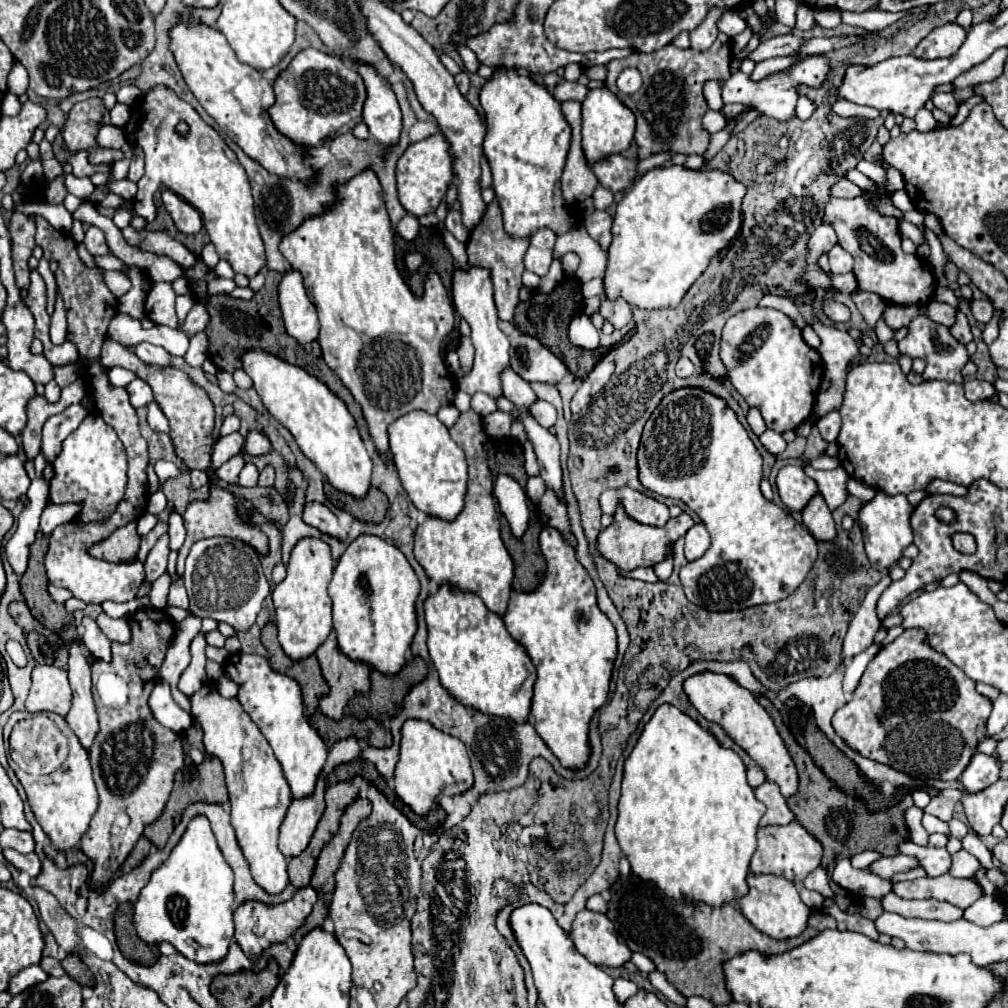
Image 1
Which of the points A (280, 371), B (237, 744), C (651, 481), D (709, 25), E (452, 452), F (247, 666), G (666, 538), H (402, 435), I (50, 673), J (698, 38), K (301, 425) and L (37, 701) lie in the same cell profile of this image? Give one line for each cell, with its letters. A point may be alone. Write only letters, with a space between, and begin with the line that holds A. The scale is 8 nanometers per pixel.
A K
B
C
D J
E H
F
G
I L

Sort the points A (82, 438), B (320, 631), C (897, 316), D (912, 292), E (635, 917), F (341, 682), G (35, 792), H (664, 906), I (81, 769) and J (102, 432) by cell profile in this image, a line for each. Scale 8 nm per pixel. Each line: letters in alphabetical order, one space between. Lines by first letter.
A J
B
C
D
E H
F
G I

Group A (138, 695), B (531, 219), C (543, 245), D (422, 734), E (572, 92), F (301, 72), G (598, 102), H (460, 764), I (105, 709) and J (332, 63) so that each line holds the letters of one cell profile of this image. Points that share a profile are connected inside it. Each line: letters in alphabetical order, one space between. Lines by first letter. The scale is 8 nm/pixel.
A I
B
C
D H
E
F J
G

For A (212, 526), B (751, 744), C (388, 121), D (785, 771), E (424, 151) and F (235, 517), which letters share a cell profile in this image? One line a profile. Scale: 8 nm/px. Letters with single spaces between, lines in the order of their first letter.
A F
B D
C
E

